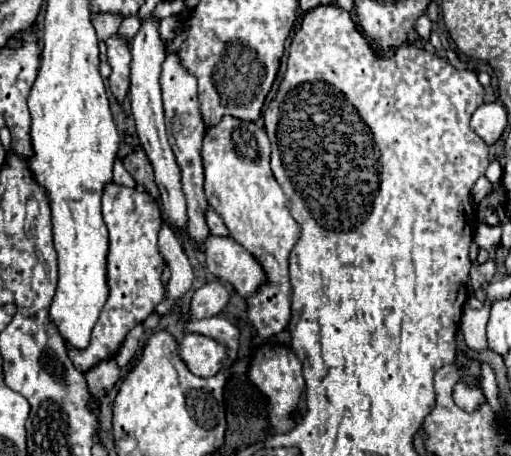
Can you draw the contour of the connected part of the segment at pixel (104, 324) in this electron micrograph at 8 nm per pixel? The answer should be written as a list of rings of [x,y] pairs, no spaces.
[[[110,181],[104,185],[102,213],[110,233],[110,249],[106,257],[106,281],[110,289],[108,301],[92,329],[90,345],[86,349],[74,349],[70,343],[66,343],[66,351],[74,367],[82,373],[90,371],[104,359],[116,357],[126,333],[138,323],[146,321],[154,307],[164,299],[164,285],[160,279],[164,259],[158,251],[158,231],[162,223],[158,203],[148,193],[140,193]]]

